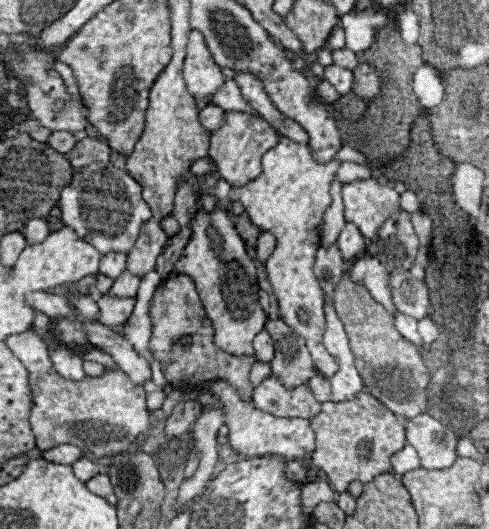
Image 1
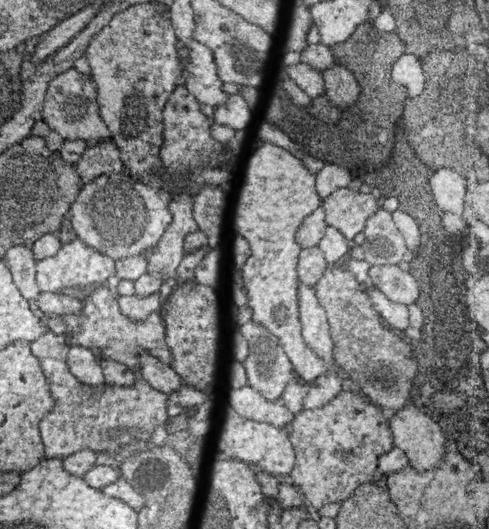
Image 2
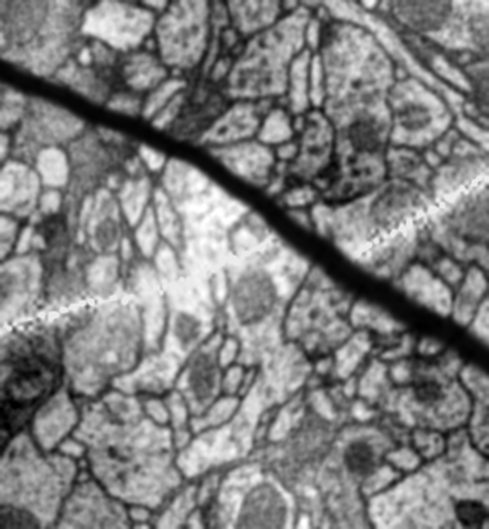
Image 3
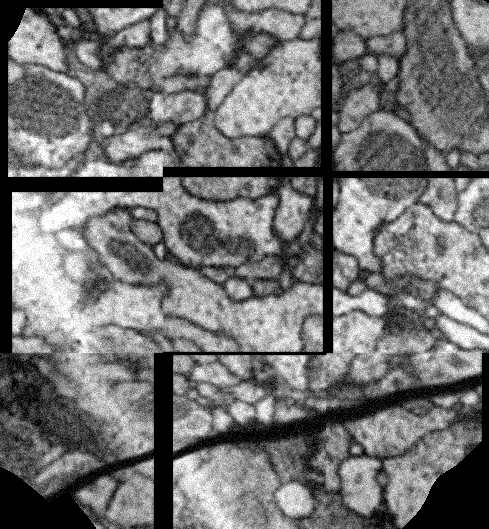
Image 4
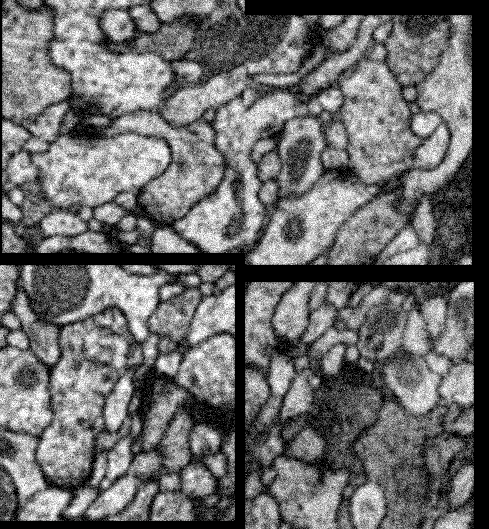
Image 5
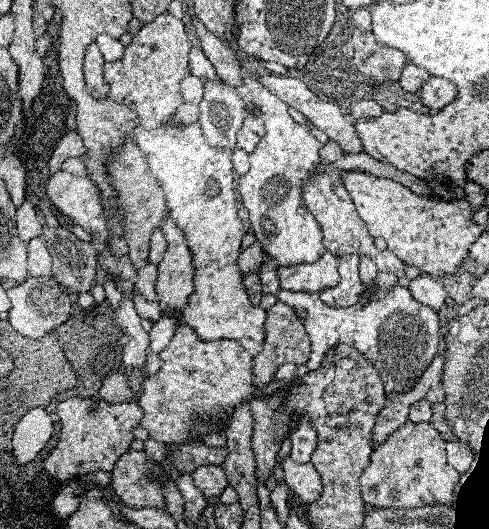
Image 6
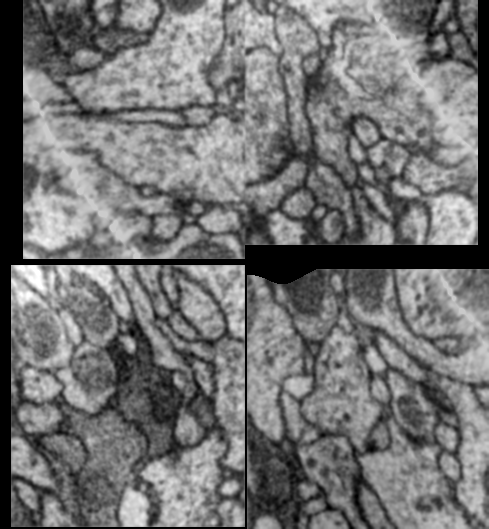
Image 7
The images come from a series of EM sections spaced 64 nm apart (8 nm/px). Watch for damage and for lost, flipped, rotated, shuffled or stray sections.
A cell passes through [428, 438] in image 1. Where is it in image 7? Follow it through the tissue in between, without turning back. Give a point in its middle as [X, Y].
[300, 431]

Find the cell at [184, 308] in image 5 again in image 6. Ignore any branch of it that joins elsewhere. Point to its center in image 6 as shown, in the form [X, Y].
[286, 342]

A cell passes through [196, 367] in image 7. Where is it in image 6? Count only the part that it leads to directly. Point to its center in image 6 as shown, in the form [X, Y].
[153, 362]

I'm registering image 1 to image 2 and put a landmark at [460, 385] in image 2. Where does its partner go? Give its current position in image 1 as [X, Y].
[466, 395]

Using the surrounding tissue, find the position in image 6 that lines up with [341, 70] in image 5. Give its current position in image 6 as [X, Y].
[200, 36]

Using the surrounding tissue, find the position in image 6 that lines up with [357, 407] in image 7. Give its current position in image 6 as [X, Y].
[163, 91]

